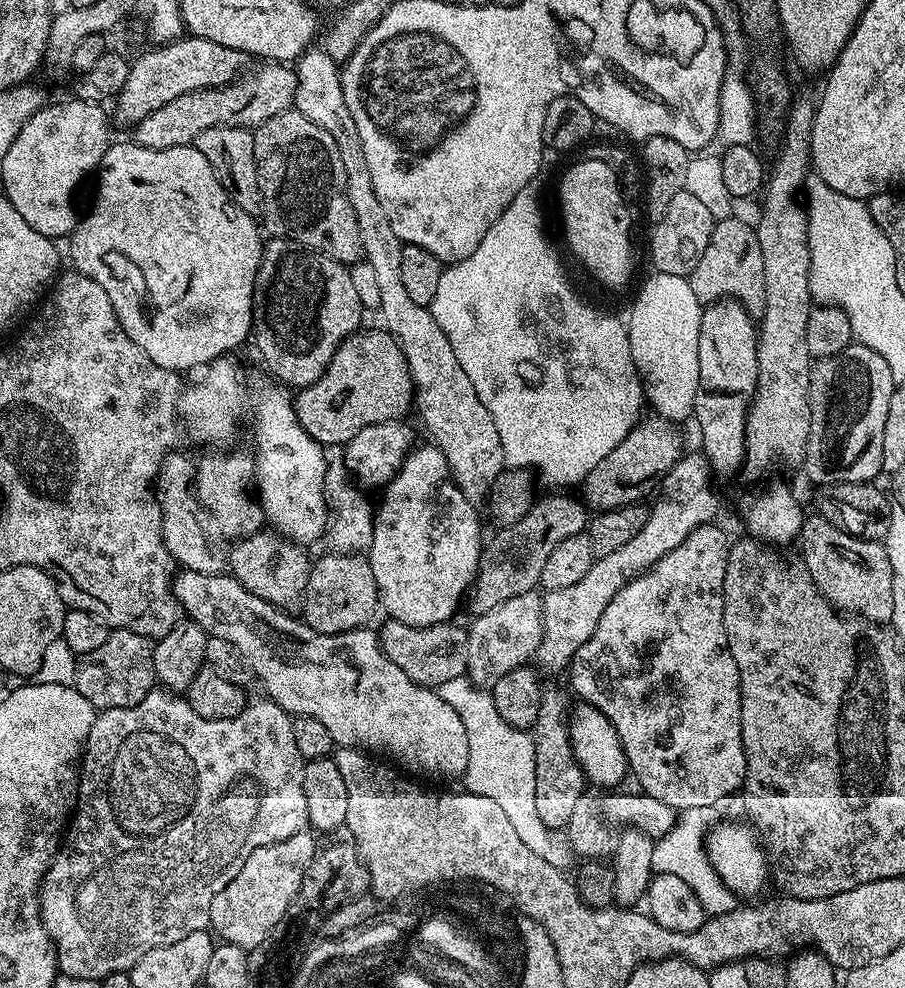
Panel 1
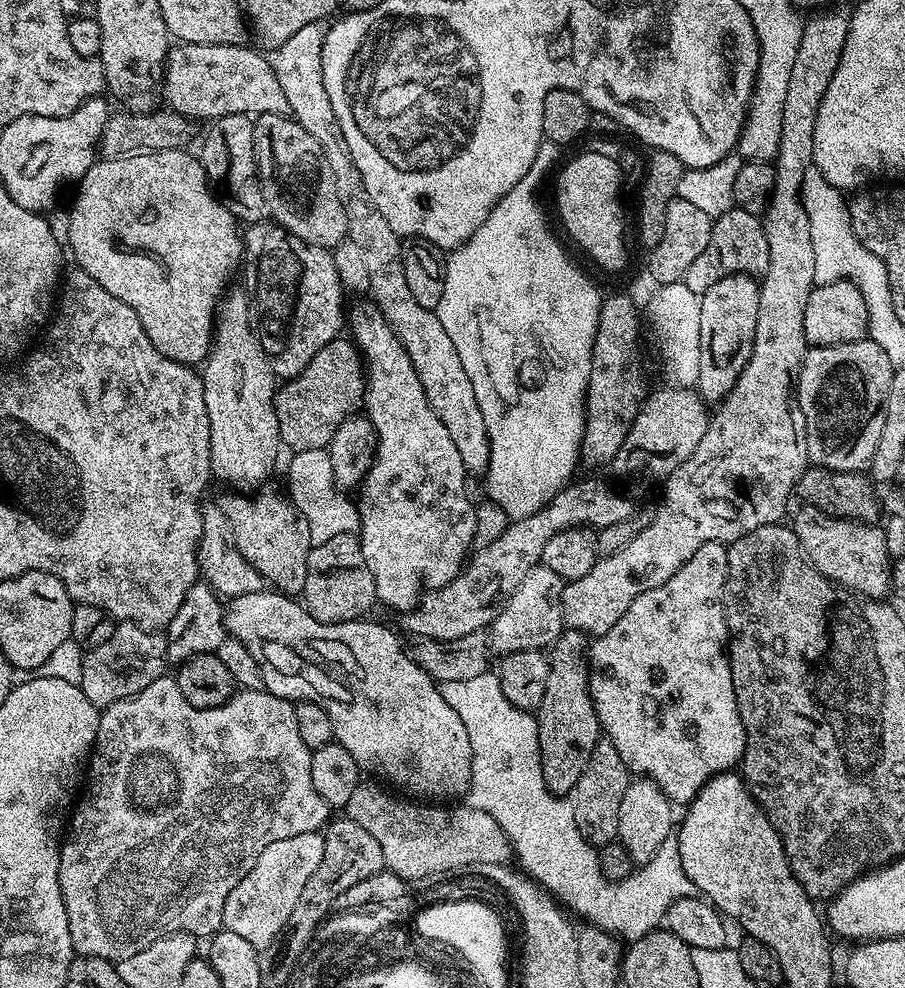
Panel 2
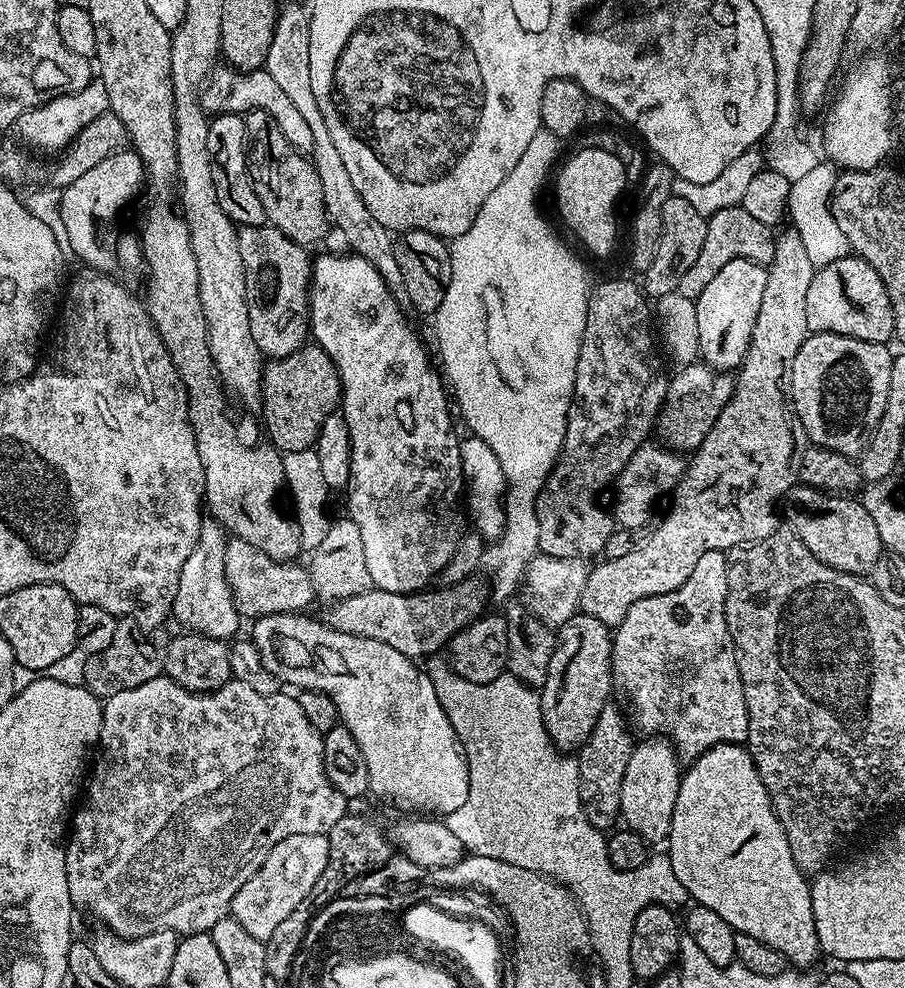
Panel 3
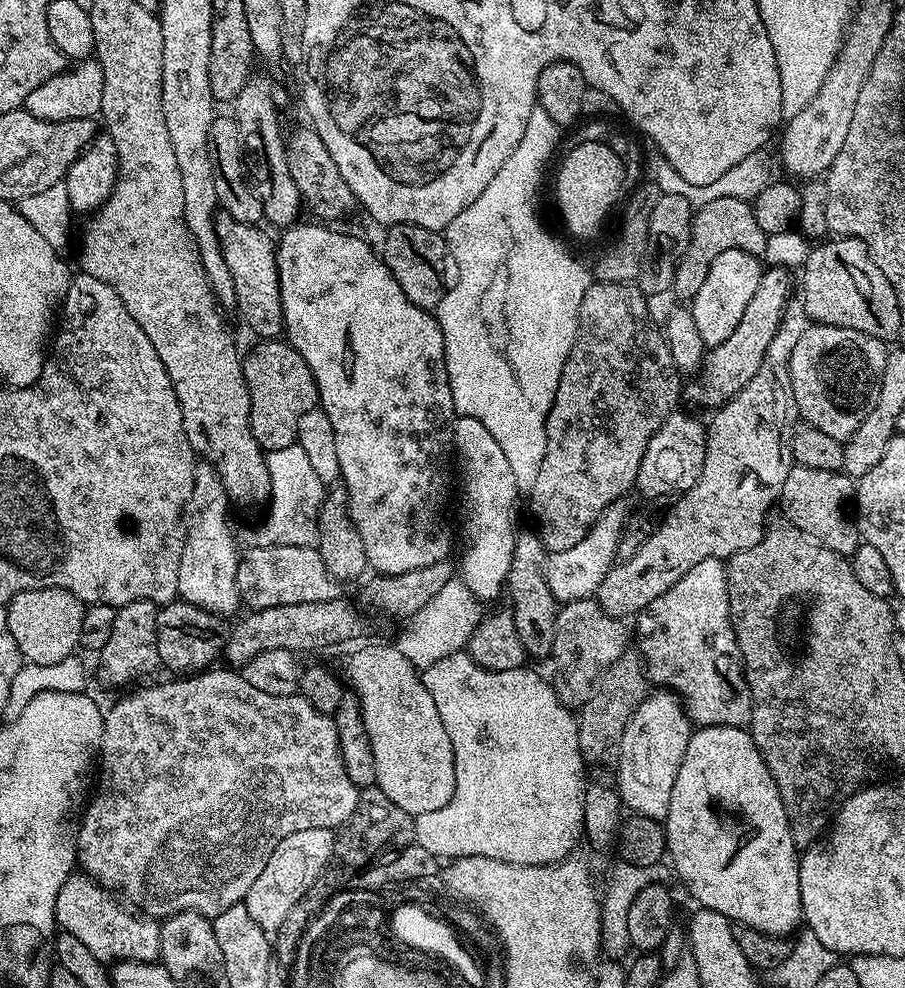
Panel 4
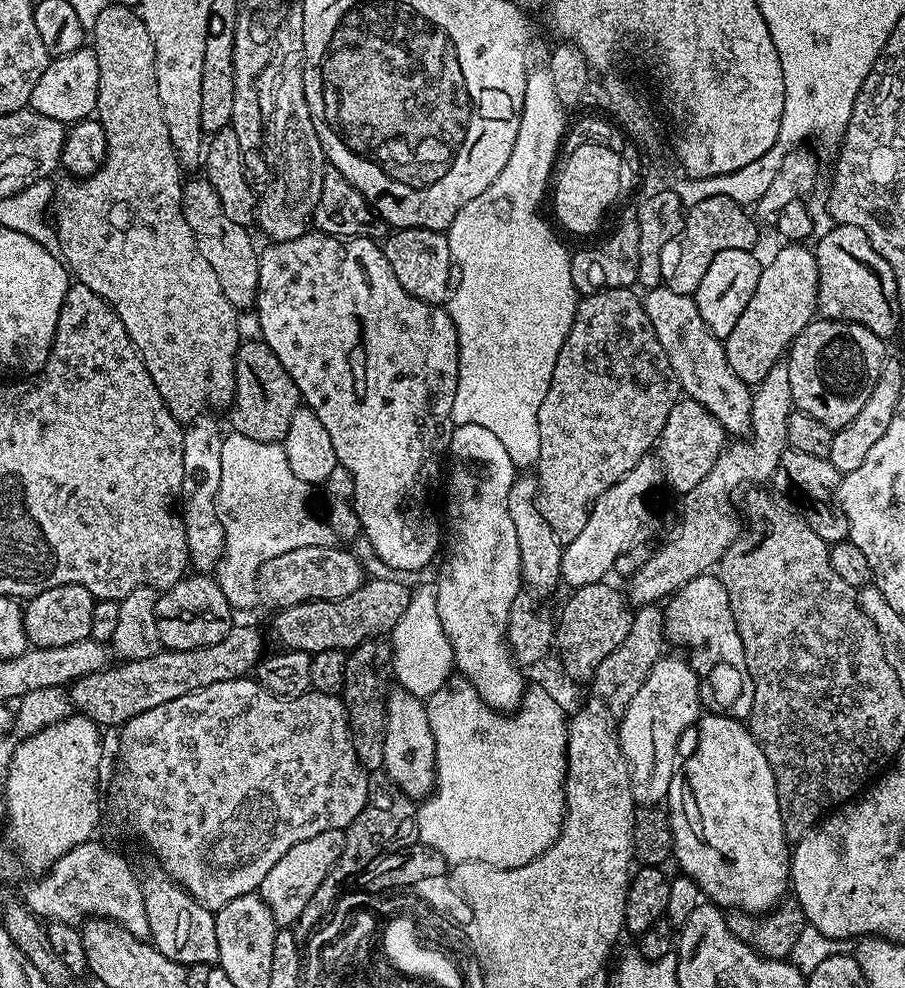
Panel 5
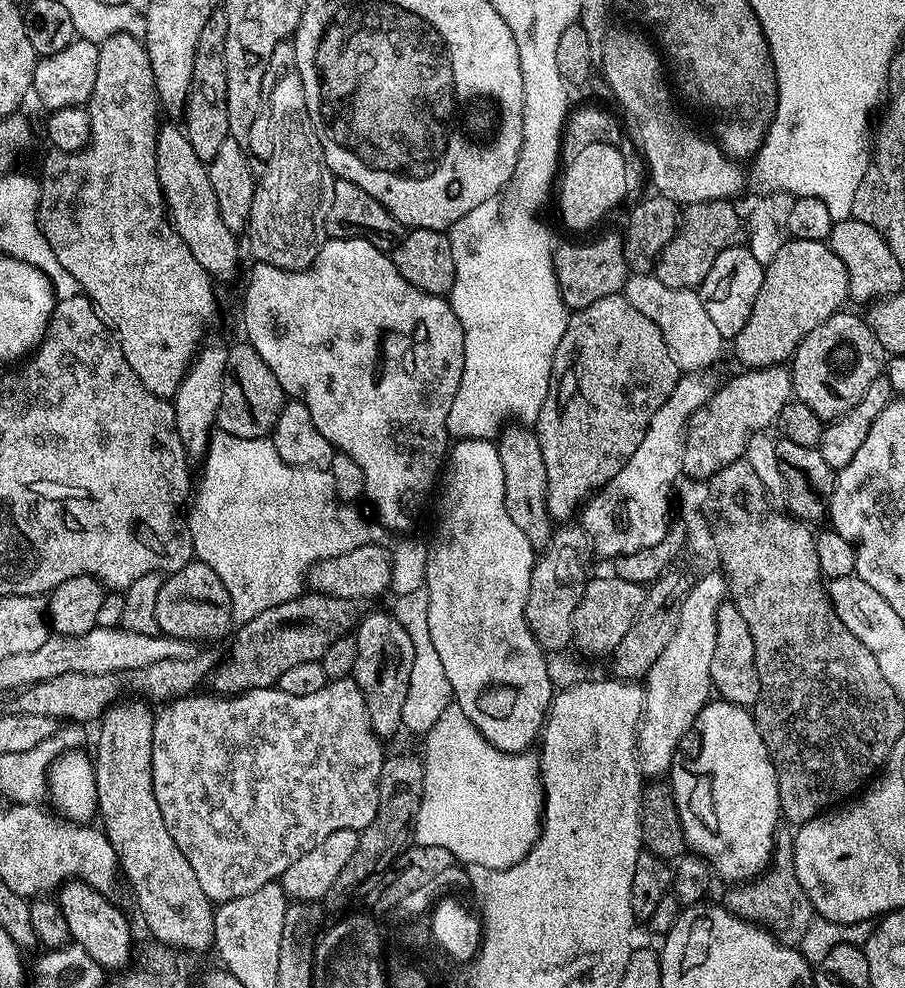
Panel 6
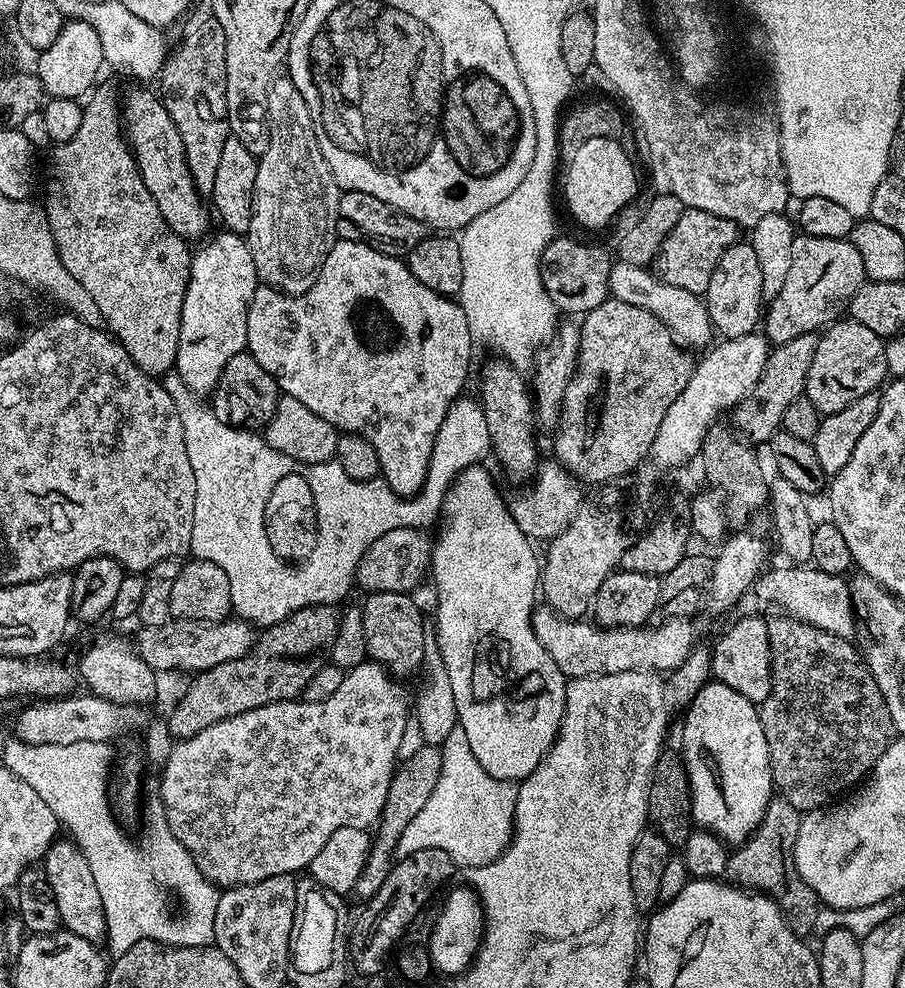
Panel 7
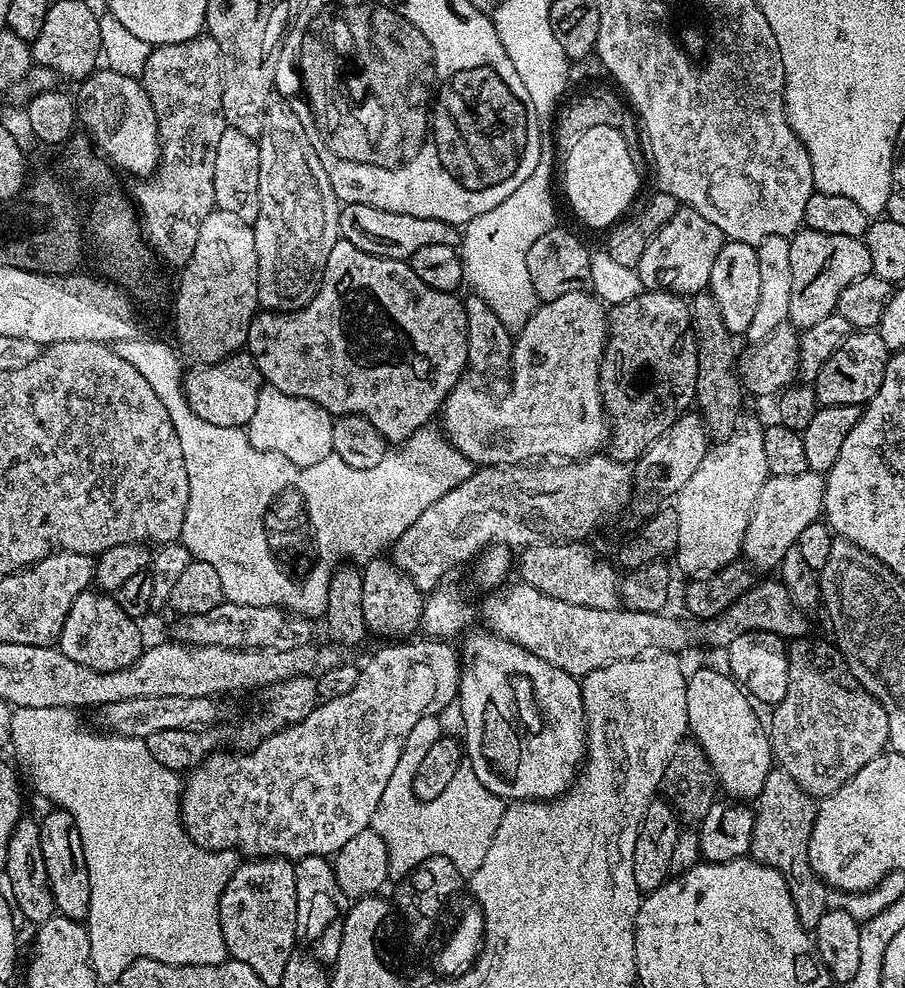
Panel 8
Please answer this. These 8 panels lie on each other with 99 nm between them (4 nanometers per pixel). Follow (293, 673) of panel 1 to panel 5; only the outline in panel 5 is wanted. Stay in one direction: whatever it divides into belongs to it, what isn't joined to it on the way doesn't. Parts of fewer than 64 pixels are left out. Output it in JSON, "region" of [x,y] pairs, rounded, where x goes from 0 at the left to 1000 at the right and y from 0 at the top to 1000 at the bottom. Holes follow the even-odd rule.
{"region":[[[445,698],[429,701],[424,724],[424,775],[422,778],[448,807],[464,812],[482,797],[482,756],[470,710]]]}

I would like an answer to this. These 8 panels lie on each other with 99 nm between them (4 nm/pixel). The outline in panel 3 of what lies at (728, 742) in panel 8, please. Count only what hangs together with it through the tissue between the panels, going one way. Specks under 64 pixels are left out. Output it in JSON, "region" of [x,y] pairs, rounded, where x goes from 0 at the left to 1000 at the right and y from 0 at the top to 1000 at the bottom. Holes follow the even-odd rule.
{"region":[[[794,753],[785,759],[777,761],[770,769],[764,770],[755,778],[751,787],[749,808],[745,812],[745,828],[740,832],[738,849],[736,851],[736,865],[740,877],[745,877],[745,889],[756,898],[761,908],[766,907],[769,915],[780,917],[793,925],[793,929],[801,931],[811,941],[829,945],[829,949],[838,949],[838,953],[846,953],[860,966],[864,966],[872,977],[884,982],[896,981],[896,976],[902,971],[907,971],[906,954],[904,953],[904,941],[899,941],[899,917],[897,916],[897,900],[895,891],[877,872],[877,864],[873,860],[873,852],[866,843],[864,832],[857,826],[855,816],[851,812],[851,804],[846,804],[846,796],[842,796],[842,787],[838,783],[835,773],[831,770],[831,764],[827,762],[822,753]]]}

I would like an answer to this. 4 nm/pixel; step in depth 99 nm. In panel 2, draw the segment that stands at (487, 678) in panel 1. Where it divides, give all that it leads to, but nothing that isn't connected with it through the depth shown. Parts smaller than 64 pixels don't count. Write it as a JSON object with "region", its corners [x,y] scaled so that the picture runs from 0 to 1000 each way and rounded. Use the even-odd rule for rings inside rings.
{"region":[[[599,569],[593,571],[586,581],[568,597],[568,601],[557,610],[552,620],[538,637],[537,643],[543,659],[548,662],[576,660],[577,658],[604,657],[624,639],[623,618],[621,617],[621,601],[624,588],[612,577],[608,577]]]}

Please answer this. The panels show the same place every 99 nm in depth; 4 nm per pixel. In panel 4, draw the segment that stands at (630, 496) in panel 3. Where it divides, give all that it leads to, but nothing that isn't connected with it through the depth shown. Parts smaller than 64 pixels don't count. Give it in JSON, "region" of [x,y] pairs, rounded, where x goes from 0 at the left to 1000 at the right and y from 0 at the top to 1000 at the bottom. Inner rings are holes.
{"region":[[[755,415],[743,417],[727,435],[727,439],[723,439],[723,443],[718,443],[718,447],[714,451],[714,460],[709,460],[709,472],[705,476],[701,491],[702,497],[704,499],[707,497],[716,506],[738,502],[741,498],[747,498],[746,500],[760,498],[776,480],[781,446],[779,426],[759,421]]]}

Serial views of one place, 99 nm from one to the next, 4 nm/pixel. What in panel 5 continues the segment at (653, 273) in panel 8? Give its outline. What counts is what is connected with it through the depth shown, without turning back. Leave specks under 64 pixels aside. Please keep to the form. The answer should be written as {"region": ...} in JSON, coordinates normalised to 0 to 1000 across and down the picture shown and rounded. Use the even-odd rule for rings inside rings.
{"region":[[[801,198],[776,200],[776,204],[764,207],[756,220],[756,234],[731,253],[731,287],[748,298],[765,300],[785,265],[789,265],[789,257],[798,257],[798,253],[834,252],[840,235],[835,232],[836,224],[829,215],[827,220],[827,215],[823,207]]]}

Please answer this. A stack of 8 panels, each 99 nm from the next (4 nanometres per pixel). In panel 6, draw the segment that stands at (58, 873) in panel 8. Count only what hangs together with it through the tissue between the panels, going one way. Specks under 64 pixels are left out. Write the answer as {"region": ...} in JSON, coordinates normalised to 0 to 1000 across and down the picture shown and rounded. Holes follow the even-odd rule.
{"region":[[[76,891],[64,900],[64,914],[69,925],[73,925],[73,937],[78,954],[88,956],[116,982],[137,982],[143,979],[141,971],[147,971],[146,943],[141,933],[128,915],[119,912],[114,903],[104,901],[88,891]]]}

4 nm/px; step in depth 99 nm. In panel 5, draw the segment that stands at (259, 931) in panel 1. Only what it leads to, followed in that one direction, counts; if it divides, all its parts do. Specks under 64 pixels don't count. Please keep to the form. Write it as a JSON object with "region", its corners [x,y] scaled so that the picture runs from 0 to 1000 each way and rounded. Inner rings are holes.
{"region":[[[361,838],[356,844],[347,844],[338,852],[329,852],[303,872],[298,885],[290,889],[285,906],[298,917],[298,925],[305,931],[306,936],[326,936],[329,925],[334,925],[338,913],[343,913],[343,905],[356,897],[356,889],[365,885],[369,872],[373,872],[373,864],[378,864],[380,855],[380,843],[373,838]]]}

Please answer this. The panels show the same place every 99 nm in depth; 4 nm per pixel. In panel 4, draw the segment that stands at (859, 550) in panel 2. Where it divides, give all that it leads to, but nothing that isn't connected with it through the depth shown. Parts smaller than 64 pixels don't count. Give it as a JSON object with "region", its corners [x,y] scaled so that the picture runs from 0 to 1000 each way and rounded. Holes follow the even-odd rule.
{"region":[[[880,470],[873,480],[869,480],[869,488],[864,488],[860,514],[866,517],[865,525],[870,529],[882,532],[882,536],[895,540],[895,545],[904,545],[908,553],[937,565],[952,549],[947,527],[933,519],[933,509],[936,506],[938,509],[943,498],[943,483],[934,482],[931,477],[895,476]]]}

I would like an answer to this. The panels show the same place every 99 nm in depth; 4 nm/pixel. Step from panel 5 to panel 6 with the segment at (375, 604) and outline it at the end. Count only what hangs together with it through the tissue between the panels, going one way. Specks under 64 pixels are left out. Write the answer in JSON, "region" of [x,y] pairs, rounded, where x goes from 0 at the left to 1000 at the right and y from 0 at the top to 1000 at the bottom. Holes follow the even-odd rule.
{"region":[[[337,598],[335,603],[327,603],[320,609],[312,609],[312,613],[298,613],[285,621],[285,626],[276,626],[276,630],[264,633],[255,645],[256,657],[252,665],[244,667],[235,676],[232,685],[233,699],[245,704],[262,704],[265,700],[275,700],[282,696],[299,696],[308,693],[312,682],[320,678],[320,674],[329,674],[329,670],[355,668],[373,650],[373,646],[386,643],[396,631],[393,623],[394,608],[382,605],[369,605],[358,599]]]}

